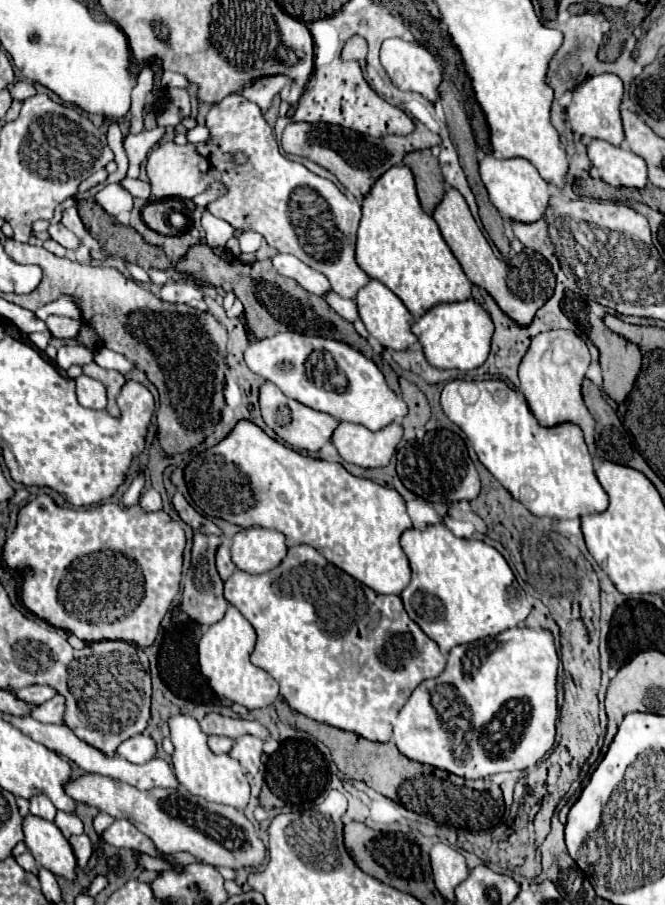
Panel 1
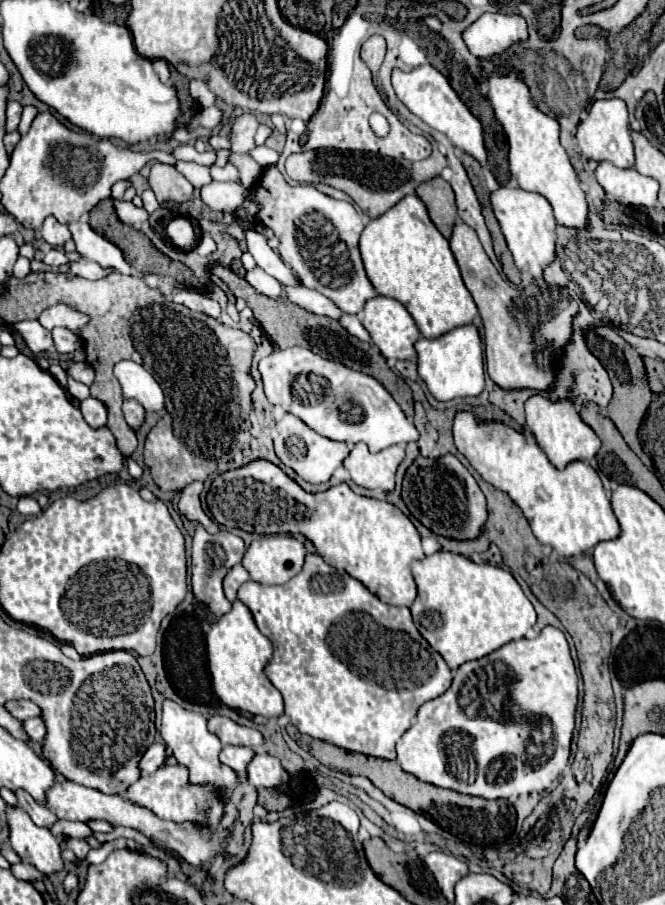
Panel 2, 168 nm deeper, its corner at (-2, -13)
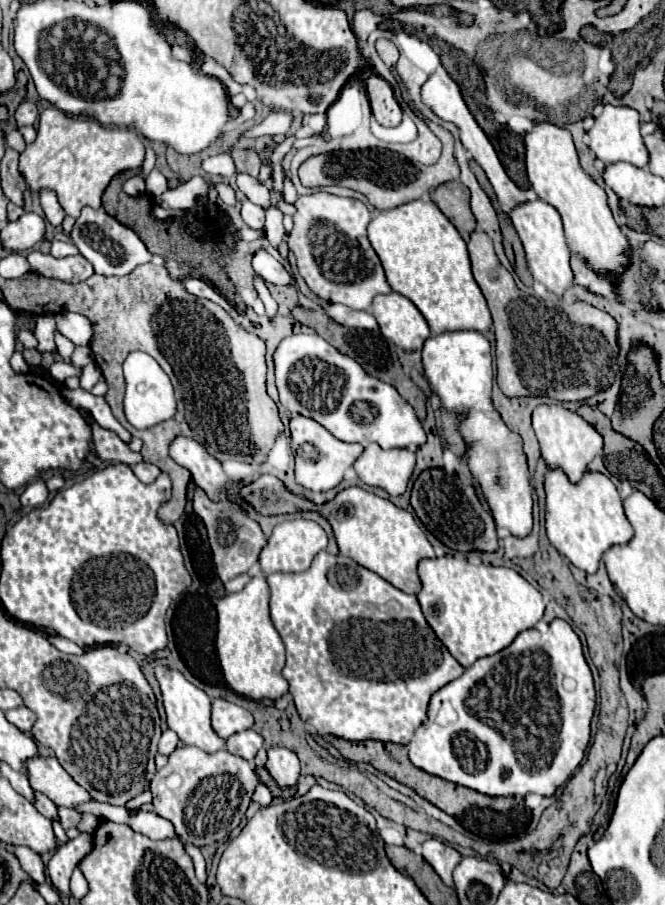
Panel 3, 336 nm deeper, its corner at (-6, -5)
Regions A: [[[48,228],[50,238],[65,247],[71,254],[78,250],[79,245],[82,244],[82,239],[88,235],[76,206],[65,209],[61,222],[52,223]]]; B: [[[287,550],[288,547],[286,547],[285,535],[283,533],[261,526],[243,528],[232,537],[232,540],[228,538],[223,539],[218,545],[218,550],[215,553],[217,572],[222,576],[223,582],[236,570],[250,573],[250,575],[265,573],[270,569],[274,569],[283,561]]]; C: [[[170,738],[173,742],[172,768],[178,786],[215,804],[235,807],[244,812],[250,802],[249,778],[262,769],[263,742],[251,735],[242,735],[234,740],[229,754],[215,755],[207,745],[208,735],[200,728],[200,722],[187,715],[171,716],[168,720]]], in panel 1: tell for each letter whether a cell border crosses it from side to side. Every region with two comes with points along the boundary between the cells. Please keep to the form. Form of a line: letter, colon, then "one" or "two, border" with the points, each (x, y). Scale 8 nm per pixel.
A: two, border (60, 223), (71, 231), (81, 240)
B: two, border (232, 540), (229, 545), (229, 555), (230, 561), (236, 569)
C: two, border (227, 754), (240, 764), (243, 771), (249, 777)

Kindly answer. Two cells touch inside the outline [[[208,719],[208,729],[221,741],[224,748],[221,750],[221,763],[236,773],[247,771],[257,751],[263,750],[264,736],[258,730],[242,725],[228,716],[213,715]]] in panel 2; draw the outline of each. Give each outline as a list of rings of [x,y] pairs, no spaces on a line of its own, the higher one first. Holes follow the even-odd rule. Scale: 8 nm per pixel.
[[[213,715],[207,719],[209,732],[217,736],[222,745],[246,746],[257,751],[263,750],[264,736],[255,727],[249,728],[223,715]]]
[[[224,745],[220,753],[220,759],[222,764],[231,767],[236,773],[243,773],[247,771],[255,753],[257,753],[257,750],[246,746]]]

